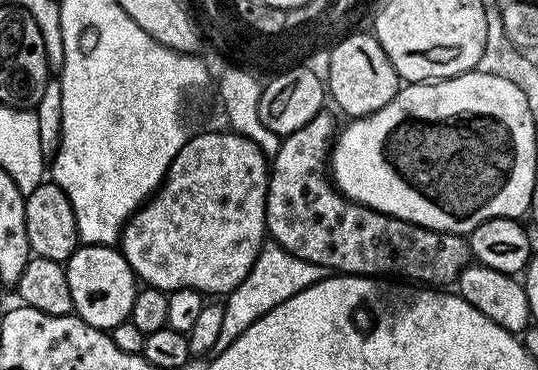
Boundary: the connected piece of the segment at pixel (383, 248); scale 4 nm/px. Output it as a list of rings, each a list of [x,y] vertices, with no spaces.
[[[323,110],[318,116],[311,118],[307,126],[299,126],[299,130],[282,139],[279,150],[271,158],[273,177],[269,181],[265,199],[265,230],[268,239],[283,250],[295,254],[295,258],[303,258],[303,262],[323,266],[337,274],[396,278],[417,286],[452,285],[460,278],[461,271],[471,263],[468,239],[456,232],[436,232],[388,216],[341,195],[327,175],[327,157],[338,131],[339,124],[328,116],[328,111]]]

